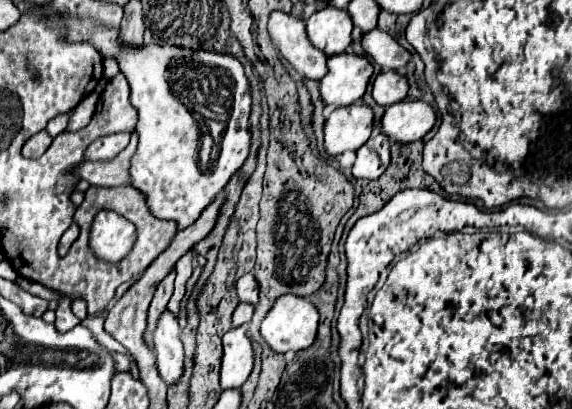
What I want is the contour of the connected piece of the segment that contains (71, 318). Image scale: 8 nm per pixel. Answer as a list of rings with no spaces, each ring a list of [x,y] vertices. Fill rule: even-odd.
[[[60,296],[60,298],[58,298],[56,322],[54,322],[54,324],[58,324],[58,330],[60,330],[60,332],[70,330],[70,328],[74,328],[74,326],[80,322],[80,320],[74,316],[74,312],[72,312],[70,304],[72,304],[72,300],[70,300],[68,296]]]

